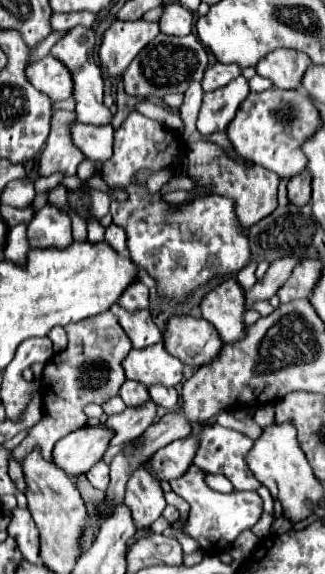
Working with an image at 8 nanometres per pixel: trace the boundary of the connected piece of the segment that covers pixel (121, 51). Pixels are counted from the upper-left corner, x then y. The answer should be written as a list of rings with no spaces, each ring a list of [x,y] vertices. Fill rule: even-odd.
[[[113,21],[99,47],[101,67],[109,71],[109,77],[121,75],[137,53],[157,37],[157,33],[161,33],[159,21]]]

